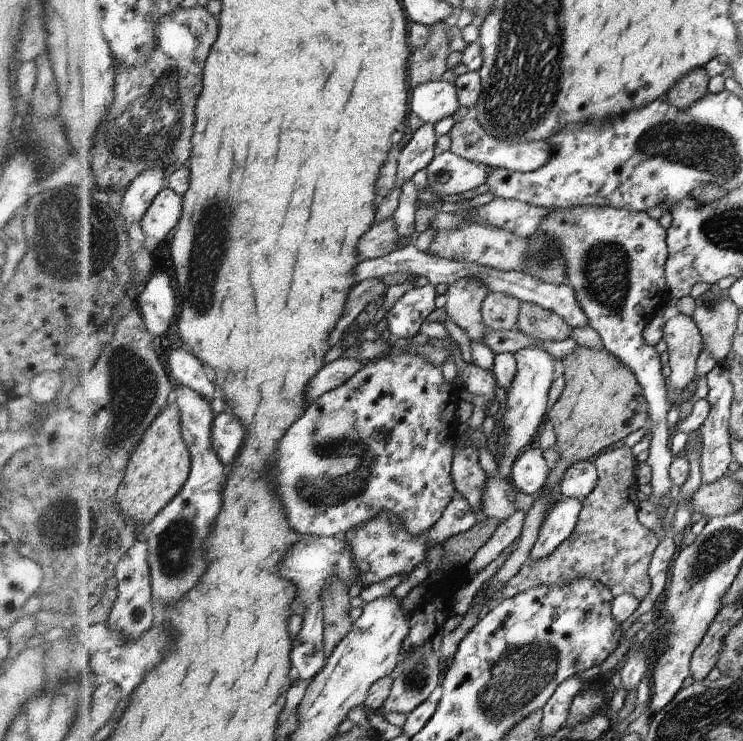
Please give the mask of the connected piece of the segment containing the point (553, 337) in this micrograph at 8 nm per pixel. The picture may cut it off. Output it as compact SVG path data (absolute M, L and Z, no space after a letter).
M521 303L516 326L528 336L546 341L566 340L573 331L561 316L536 303Z

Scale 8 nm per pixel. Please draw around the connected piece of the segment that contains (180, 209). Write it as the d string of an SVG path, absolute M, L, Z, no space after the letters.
M170 187L164 189L144 216L144 234L154 243L166 240L180 224L184 211L185 197Z

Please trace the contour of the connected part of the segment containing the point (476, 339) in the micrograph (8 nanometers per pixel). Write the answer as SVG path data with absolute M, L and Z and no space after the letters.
M464 278L464 280L456 280L454 284L449 284L446 290L446 304L442 310L448 315L448 318L465 332L470 338L470 342L484 344L484 334L487 333L487 325L483 321L483 302L486 300L488 293L487 286L480 282L478 278Z

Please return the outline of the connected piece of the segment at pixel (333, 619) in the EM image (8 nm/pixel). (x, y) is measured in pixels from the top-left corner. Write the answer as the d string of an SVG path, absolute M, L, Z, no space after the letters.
M332 578L327 592L324 592L324 616L325 616L325 653L332 654L332 650L340 640L343 640L347 632L352 628L350 618L351 593L346 584L340 578Z

